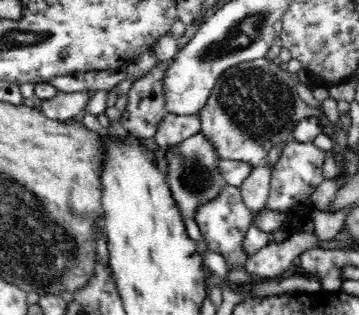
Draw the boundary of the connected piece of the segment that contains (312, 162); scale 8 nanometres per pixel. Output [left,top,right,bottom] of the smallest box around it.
[265,138,328,231]

